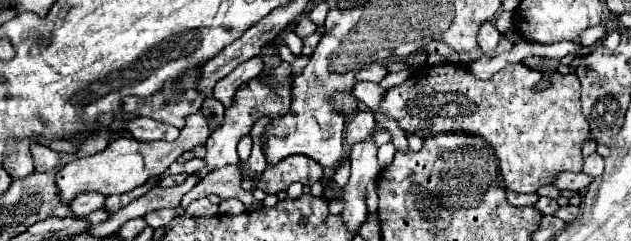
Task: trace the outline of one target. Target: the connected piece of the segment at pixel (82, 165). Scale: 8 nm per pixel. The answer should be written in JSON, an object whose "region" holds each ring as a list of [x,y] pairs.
{"region":[[[194,113],[192,117],[188,117],[186,127],[180,129],[178,139],[172,141],[172,143],[168,143],[168,141],[140,143],[140,141],[136,141],[132,137],[120,137],[120,139],[112,141],[100,153],[84,157],[84,159],[74,159],[72,163],[60,167],[58,173],[56,173],[58,197],[62,199],[64,205],[70,205],[70,201],[74,197],[78,197],[80,193],[96,191],[96,193],[100,193],[104,197],[110,197],[110,195],[120,195],[120,193],[132,191],[134,187],[144,185],[150,177],[166,173],[166,169],[170,167],[172,161],[176,161],[184,151],[204,143],[208,135],[210,135],[210,129],[208,129],[208,123],[206,123],[204,115],[202,113]]]}

